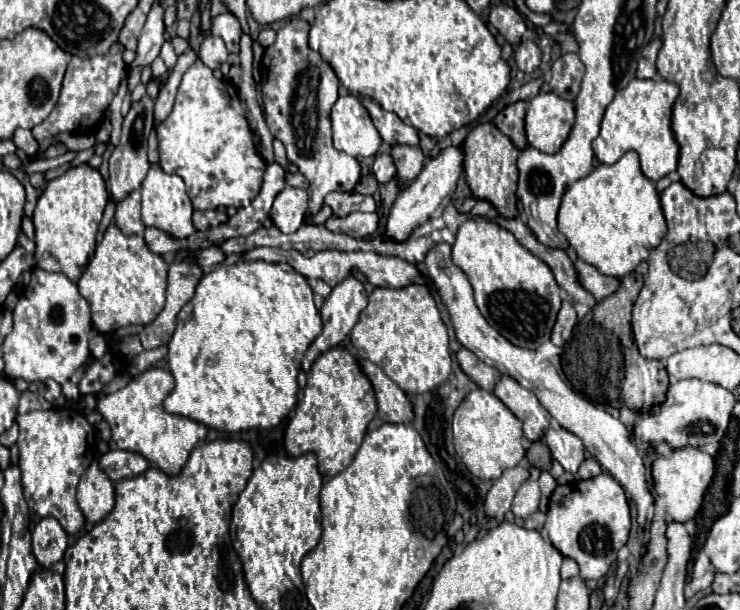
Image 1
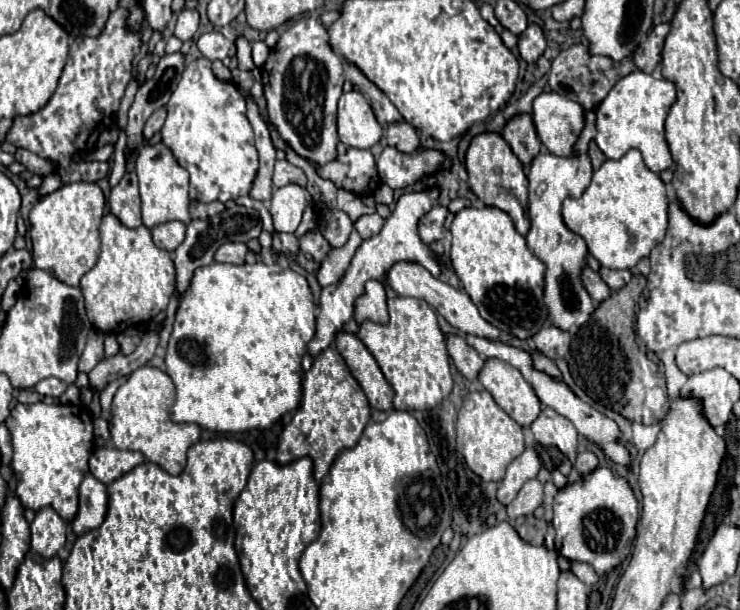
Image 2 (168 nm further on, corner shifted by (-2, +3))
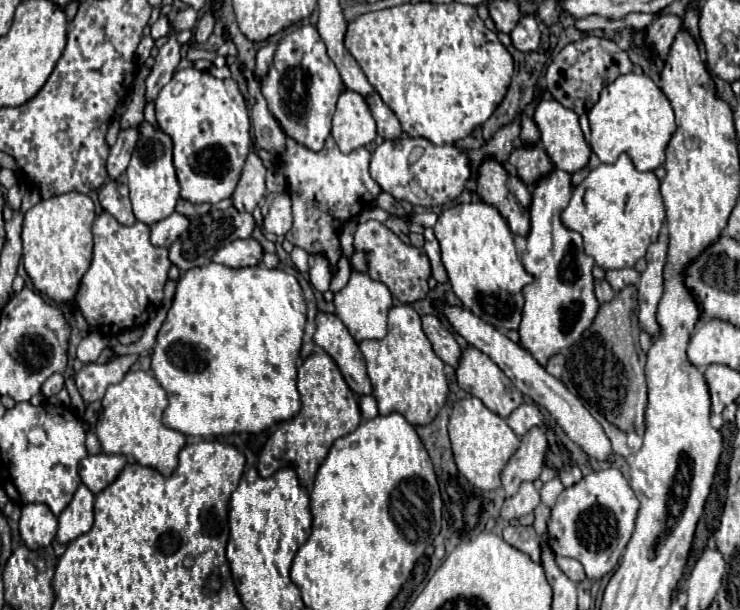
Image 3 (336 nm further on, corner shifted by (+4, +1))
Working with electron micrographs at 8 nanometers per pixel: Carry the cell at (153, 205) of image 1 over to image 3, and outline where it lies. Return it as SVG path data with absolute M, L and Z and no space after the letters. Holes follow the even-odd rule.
M142 121L138 129L140 129L140 137L132 151L132 159L126 169L126 175L128 175L130 199L132 199L132 209L136 219L146 225L154 225L156 221L166 219L168 215L174 213L176 201L180 197L180 185L172 165L172 139L168 139L164 131L154 129L148 121Z

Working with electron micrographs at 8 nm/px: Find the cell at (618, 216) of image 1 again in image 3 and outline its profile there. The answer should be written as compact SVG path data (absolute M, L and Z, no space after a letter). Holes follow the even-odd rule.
M620 155L612 165L602 163L592 169L574 189L570 203L562 213L564 225L584 237L586 253L606 271L634 267L634 263L646 255L654 235L658 239L664 217L658 177L652 171L636 171L628 155Z

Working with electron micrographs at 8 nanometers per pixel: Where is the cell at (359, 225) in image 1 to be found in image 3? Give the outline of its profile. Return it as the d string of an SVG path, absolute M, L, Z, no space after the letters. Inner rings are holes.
M366 221L366 223L360 223L354 233L354 249L366 253L368 275L374 281L384 283L400 303L416 303L428 295L430 261L426 261L424 247L406 245L398 235L394 235L380 221Z

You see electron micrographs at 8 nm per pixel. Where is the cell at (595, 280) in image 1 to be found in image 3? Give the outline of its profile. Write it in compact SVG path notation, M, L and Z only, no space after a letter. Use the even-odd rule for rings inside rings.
M618 269L618 271L606 271L606 279L612 285L612 289L618 293L622 291L626 285L634 285L638 283L640 273L636 269Z

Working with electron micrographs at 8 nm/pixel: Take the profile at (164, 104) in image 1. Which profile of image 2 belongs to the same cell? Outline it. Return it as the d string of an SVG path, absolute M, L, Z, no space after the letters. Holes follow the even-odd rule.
M162 107L162 109L158 109L158 111L154 111L150 115L150 119L144 125L144 139L148 141L156 131L160 131L162 125L164 125L164 121L166 121L166 107Z

